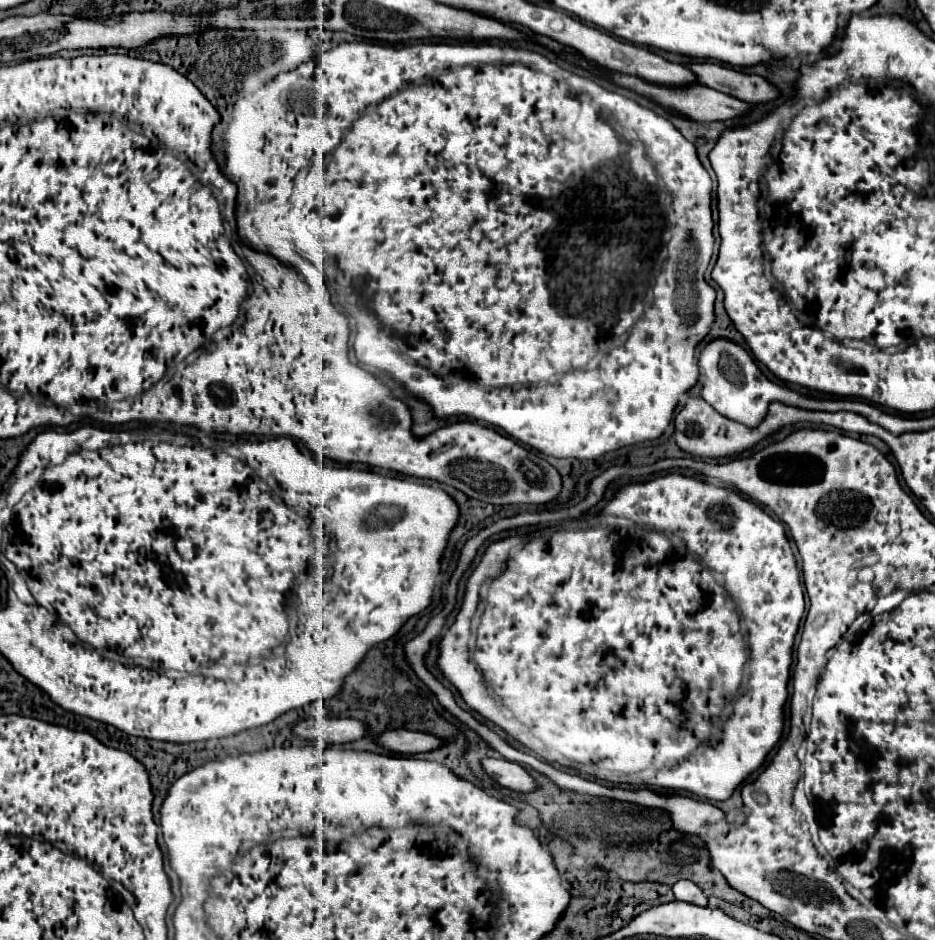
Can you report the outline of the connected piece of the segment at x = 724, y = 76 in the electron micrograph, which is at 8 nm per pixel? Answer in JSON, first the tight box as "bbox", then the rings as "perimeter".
{"bbox":[690,63,780,103],"perimeter":[[[698,63],[690,65],[690,69],[706,87],[722,91],[746,103],[768,103],[780,97],[780,91],[760,75],[740,73],[716,63]]]}

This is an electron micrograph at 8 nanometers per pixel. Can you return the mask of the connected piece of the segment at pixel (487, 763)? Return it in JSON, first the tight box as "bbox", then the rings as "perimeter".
{"bbox":[482,759,536,791],"perimeter":[[[482,759],[482,769],[496,779],[502,787],[514,789],[514,791],[534,791],[536,783],[534,779],[518,765],[506,759]]]}

